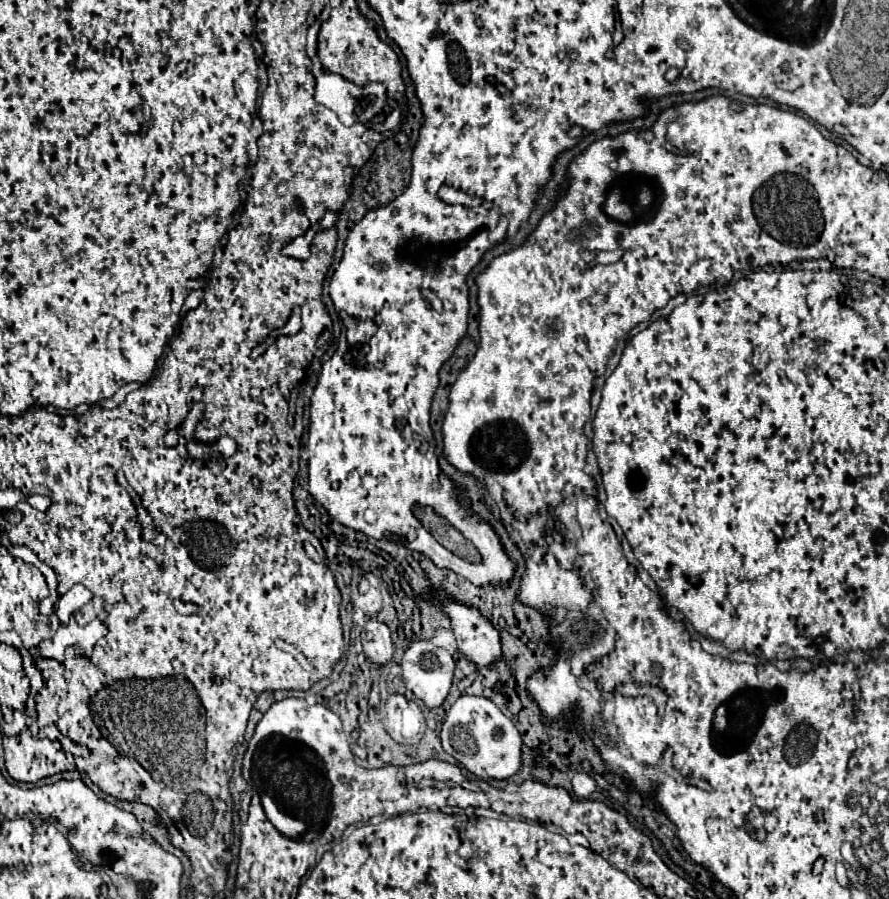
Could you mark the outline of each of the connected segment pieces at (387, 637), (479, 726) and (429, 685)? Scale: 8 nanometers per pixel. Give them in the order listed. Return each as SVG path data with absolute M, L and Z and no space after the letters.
M369 619L361 631L361 643L363 651L375 665L385 665L393 657L393 641L391 631L385 623L377 619Z
M461 695L449 709L441 729L443 749L481 779L507 779L521 769L521 733L487 697Z
M415 641L403 655L401 661L403 667L403 681L409 691L417 699L421 699L427 707L441 707L445 697L449 695L449 689L453 685L453 671L455 671L455 661L451 653L443 647L435 647L431 641Z

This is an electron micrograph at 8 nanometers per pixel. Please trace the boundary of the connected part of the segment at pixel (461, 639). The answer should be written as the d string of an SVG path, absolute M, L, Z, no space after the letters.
M447 599L443 603L443 609L451 617L459 651L469 661L483 667L491 665L495 659L501 659L501 637L487 617L483 617L473 607Z

